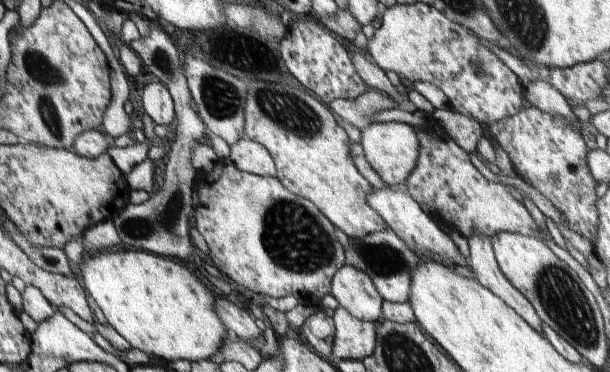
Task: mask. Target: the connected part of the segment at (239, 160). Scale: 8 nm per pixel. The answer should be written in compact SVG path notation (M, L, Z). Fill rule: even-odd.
M249 138L236 142L230 146L231 154L229 160L239 170L261 175L264 177L275 177L277 174L276 164L268 148Z

